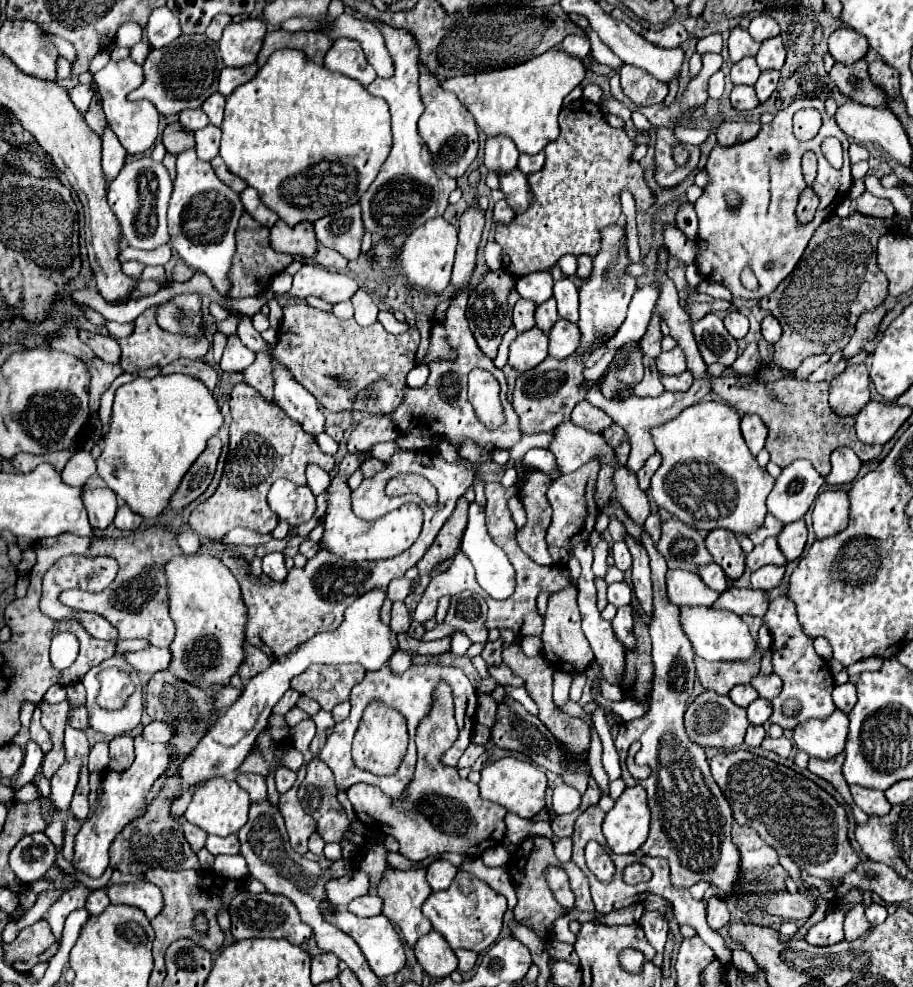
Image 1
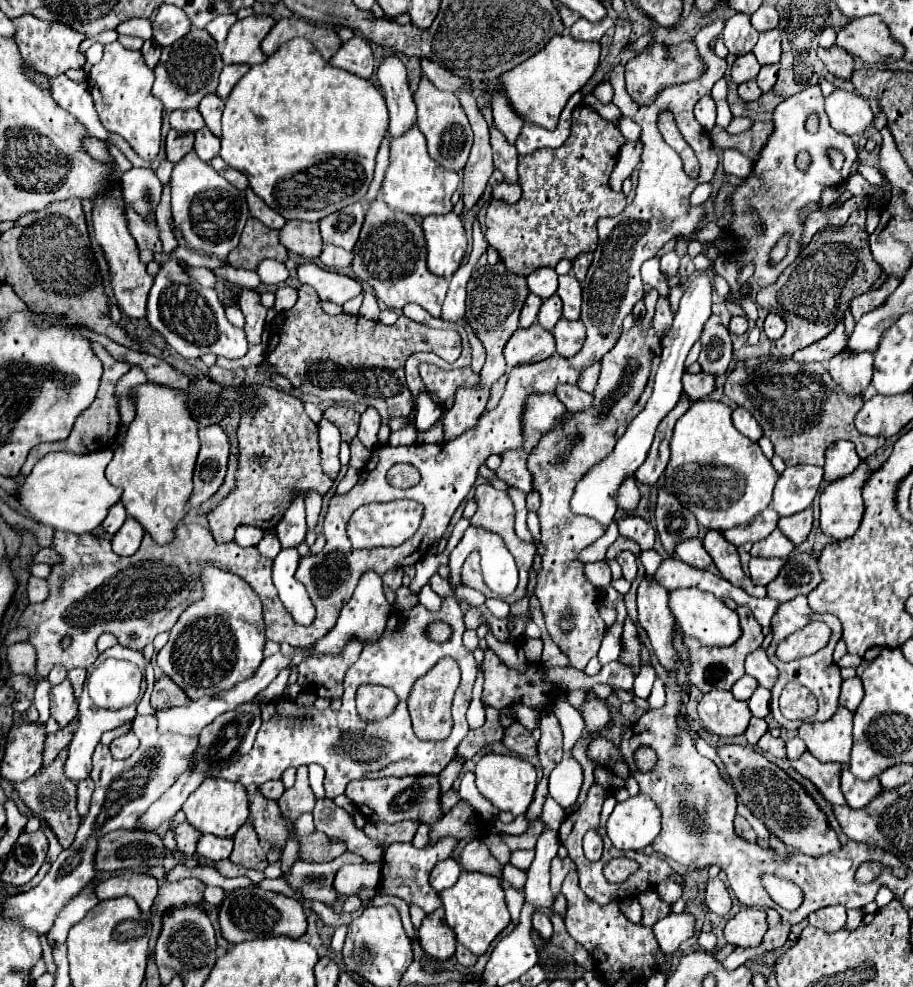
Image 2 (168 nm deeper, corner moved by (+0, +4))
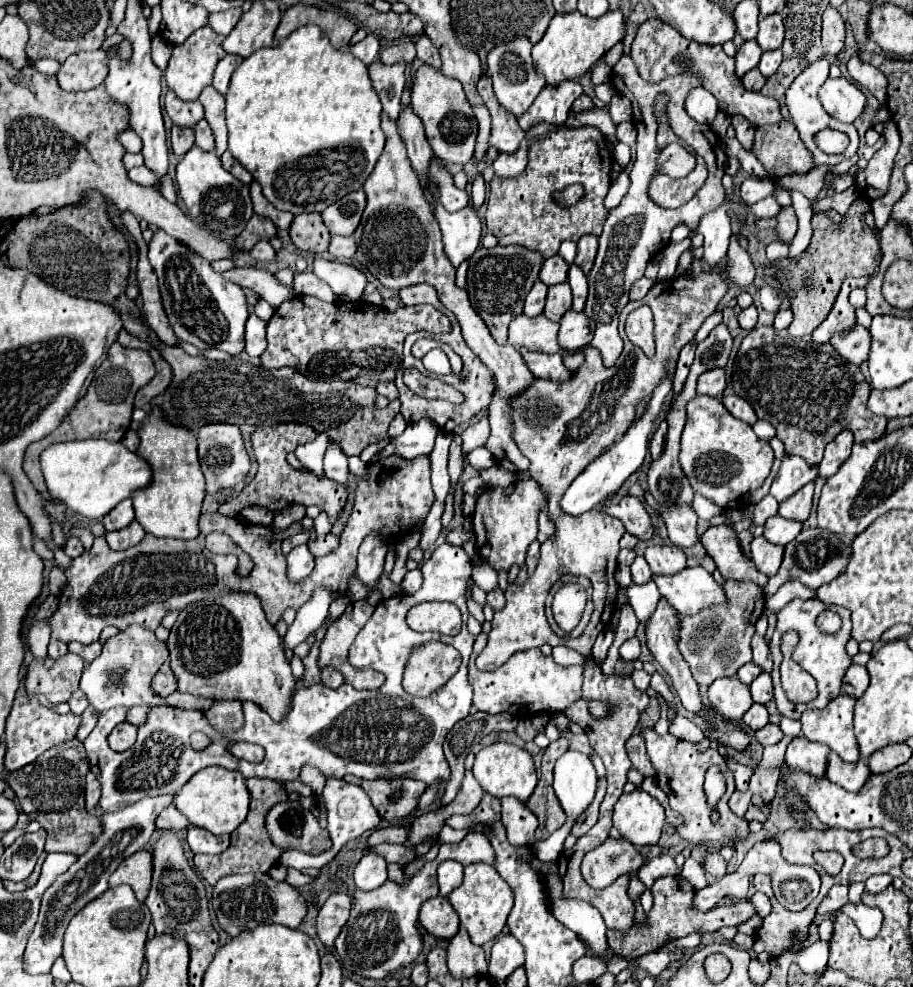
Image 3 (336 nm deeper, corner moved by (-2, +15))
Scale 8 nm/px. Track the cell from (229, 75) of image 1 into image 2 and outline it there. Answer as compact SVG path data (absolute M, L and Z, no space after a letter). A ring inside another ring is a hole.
M224 65L222 73L220 73L220 83L218 83L216 93L218 93L222 99L226 99L226 97L230 95L232 87L240 81L240 77L246 75L248 69L250 69L248 65Z

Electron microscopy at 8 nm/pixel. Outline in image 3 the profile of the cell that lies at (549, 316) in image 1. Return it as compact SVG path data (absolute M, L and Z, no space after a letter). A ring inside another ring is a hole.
M566 282L548 288L548 298L546 298L546 308L544 308L544 316L548 320L558 322L562 314L570 310L570 306L572 306L572 292Z

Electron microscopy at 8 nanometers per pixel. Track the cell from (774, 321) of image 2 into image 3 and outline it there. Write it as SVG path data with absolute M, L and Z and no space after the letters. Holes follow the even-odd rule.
M778 310L776 318L774 318L774 328L776 330L784 330L788 328L792 322L792 310Z

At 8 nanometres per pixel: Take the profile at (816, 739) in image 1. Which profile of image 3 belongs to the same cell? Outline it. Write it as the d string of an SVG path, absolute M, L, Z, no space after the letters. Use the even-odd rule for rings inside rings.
M840 694L824 710L806 710L800 718L802 734L818 744L826 744L844 762L860 758L858 744L852 728L854 698Z

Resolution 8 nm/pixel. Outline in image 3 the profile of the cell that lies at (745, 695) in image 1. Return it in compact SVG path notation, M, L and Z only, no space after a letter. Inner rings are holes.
M748 662L748 664L744 664L740 670L738 670L738 680L742 680L744 684L752 684L752 680L756 680L756 676L760 674L762 670L754 664L754 662Z

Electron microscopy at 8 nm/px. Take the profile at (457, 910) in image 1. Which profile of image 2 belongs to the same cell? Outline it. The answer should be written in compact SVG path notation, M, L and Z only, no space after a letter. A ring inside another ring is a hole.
M460 873L460 879L454 887L444 889L440 893L440 899L444 903L446 911L446 923L454 929L456 941L462 943L466 949L470 949L474 955L484 955L490 947L490 943L508 927L510 913L506 909L504 891L498 883L498 879L492 879L492 875L480 875L480 873Z

